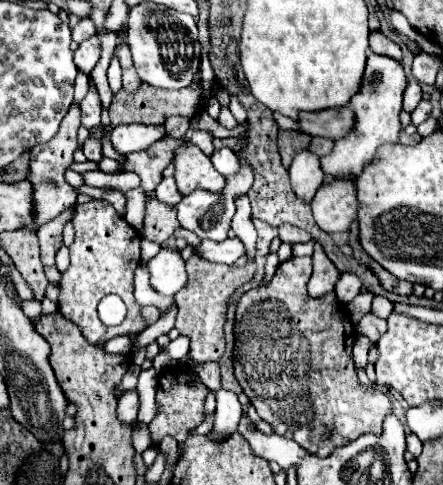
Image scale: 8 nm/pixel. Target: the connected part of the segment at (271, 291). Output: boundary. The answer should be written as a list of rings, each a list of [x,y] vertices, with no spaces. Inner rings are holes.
[[[290,258],[278,266],[268,286],[246,292],[236,310],[234,324],[234,376],[250,398],[258,416],[268,422],[276,434],[298,442],[310,454],[330,456],[336,448],[356,440],[366,432],[380,434],[384,416],[392,414],[390,398],[380,390],[360,386],[352,348],[356,342],[356,328],[348,318],[346,306],[334,294],[326,298],[310,298],[306,282],[312,274],[312,260]]]

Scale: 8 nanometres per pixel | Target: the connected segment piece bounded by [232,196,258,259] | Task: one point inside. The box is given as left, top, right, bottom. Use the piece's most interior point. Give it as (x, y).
(241, 224)

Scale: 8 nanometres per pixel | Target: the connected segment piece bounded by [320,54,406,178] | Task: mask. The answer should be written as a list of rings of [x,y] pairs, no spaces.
[[[380,54],[368,56],[360,90],[350,98],[350,104],[348,104],[354,110],[354,126],[344,138],[334,142],[334,148],[330,154],[320,158],[320,166],[326,178],[360,176],[364,166],[378,158],[380,146],[400,142],[400,132],[402,132],[400,110],[402,110],[404,88],[406,88],[406,76],[400,62]]]

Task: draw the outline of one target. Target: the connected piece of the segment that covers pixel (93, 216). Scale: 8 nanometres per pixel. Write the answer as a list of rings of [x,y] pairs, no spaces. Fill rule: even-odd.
[[[92,200],[88,204],[76,204],[72,218],[76,238],[70,244],[70,268],[62,274],[60,284],[60,306],[58,310],[76,322],[90,344],[102,346],[114,336],[122,334],[138,334],[144,330],[144,322],[140,318],[140,306],[134,300],[134,270],[140,264],[140,234],[134,230],[114,206],[104,200]],[[106,294],[118,294],[128,314],[120,326],[104,326],[96,316],[96,306]]]

